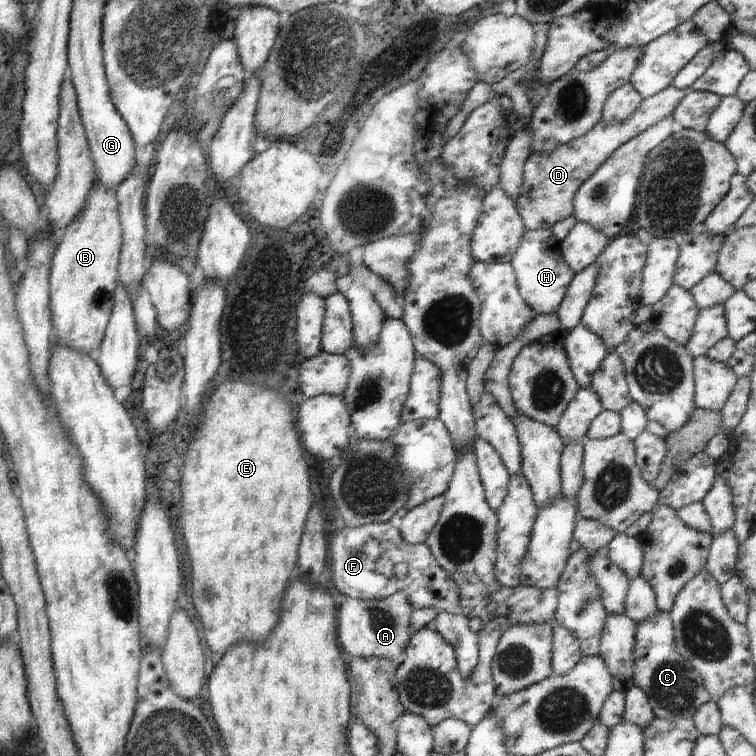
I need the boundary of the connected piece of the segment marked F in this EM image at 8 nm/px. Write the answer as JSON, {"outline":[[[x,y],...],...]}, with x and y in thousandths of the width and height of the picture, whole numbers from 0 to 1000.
{"outline":[[[515,690],[503,693],[484,693],[484,696],[471,696],[471,698],[460,698],[460,696],[456,694],[455,698],[450,698],[450,701],[440,696],[437,714],[434,714],[434,725],[437,728],[437,741],[439,741],[439,770],[442,770],[447,783],[456,786],[459,790],[474,794],[495,794],[501,791],[513,791],[524,784],[533,784],[540,788],[540,796],[545,799],[546,806],[577,804],[581,811],[589,808],[608,811],[608,778],[606,778],[606,772],[598,767],[594,757],[590,757],[590,754],[587,754],[579,746],[579,742],[574,738],[574,735],[571,735],[571,731],[569,728],[566,728],[562,717],[558,720],[540,720],[540,717],[534,717],[534,712],[532,712],[529,701],[517,694]]]}

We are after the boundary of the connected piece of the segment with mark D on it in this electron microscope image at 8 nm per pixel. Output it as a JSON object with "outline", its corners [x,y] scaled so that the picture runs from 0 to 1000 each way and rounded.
{"outline":[[[886,112],[865,127],[851,131],[847,143],[828,161],[802,164],[795,159],[780,171],[780,175],[751,190],[741,190],[720,204],[702,201],[692,220],[688,259],[681,271],[693,294],[694,304],[725,304],[738,292],[755,287],[759,283],[758,262],[765,249],[769,249],[770,243],[810,206],[815,196],[890,151],[894,140],[913,120],[914,116],[897,119],[894,114]]]}

